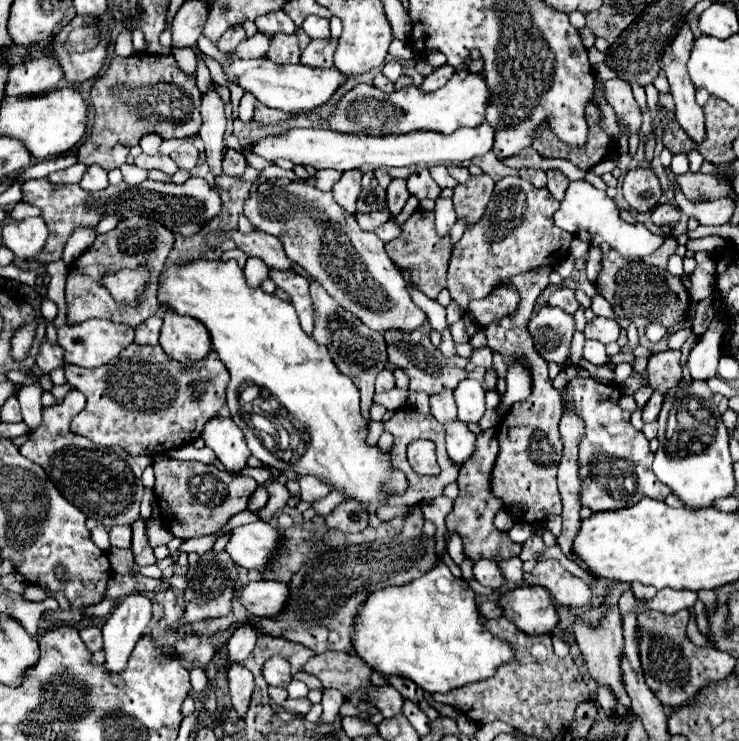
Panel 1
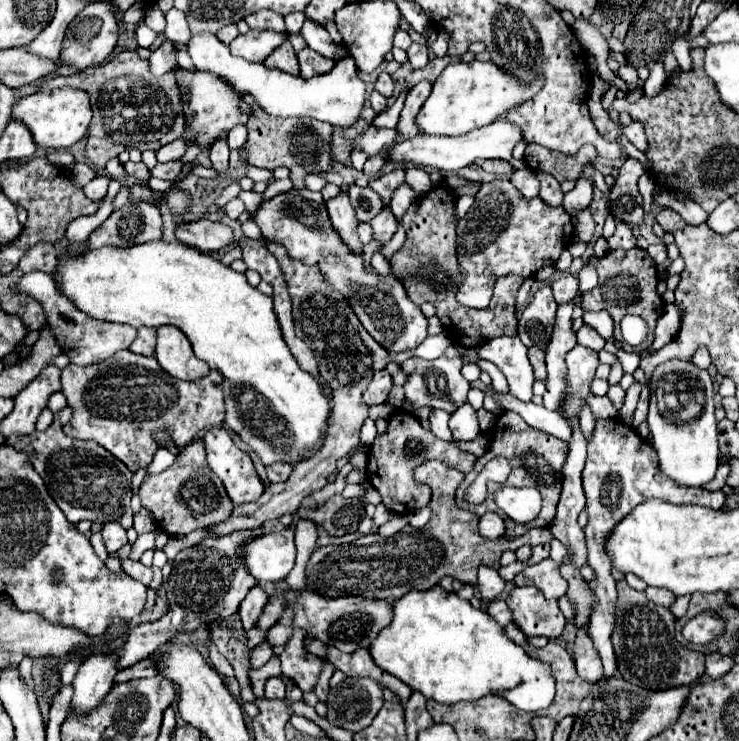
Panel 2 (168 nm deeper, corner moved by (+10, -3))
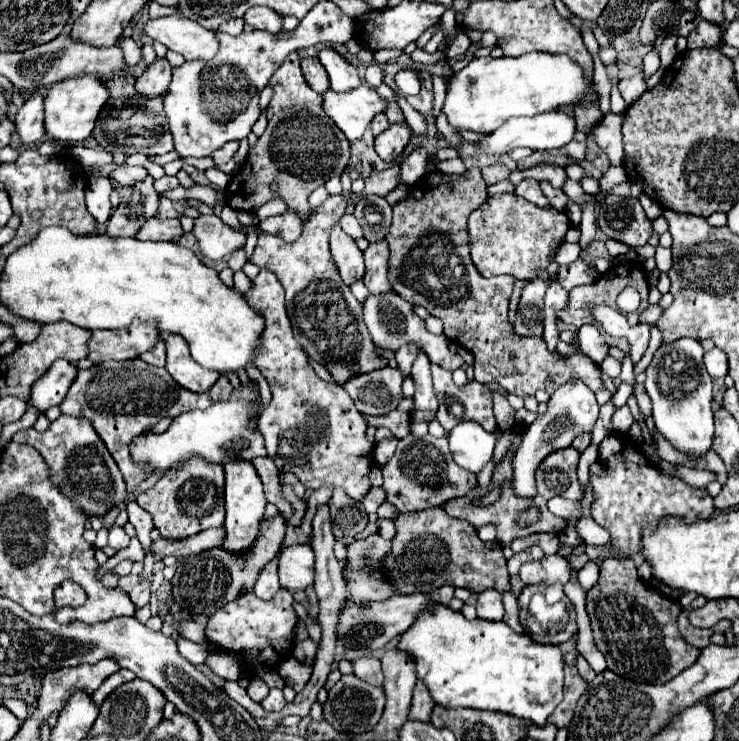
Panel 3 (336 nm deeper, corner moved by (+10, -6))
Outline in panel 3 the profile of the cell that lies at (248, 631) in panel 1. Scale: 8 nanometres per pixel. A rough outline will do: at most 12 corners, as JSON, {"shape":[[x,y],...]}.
{"shape":[[278,559],[260,571],[254,593],[268,601],[280,589]]}

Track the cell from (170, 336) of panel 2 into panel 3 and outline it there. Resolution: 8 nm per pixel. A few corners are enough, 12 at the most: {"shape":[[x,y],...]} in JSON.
{"shape":[[166,335],[168,373],[180,387],[208,391],[222,375],[192,359],[186,339]]}

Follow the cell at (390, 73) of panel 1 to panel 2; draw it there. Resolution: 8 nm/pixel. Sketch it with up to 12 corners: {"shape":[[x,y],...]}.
{"shape":[[382,70],[376,78],[376,90],[382,96],[392,96],[394,80]]}

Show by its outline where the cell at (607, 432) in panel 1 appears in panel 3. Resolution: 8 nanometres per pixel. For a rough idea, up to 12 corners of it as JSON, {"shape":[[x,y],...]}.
{"shape":[[630,437],[600,445],[594,521],[610,551],[642,549],[642,527],[710,519],[714,499],[650,465]]}

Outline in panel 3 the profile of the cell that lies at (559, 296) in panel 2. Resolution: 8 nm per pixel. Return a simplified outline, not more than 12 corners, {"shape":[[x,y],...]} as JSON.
{"shape":[[584,259],[562,265],[558,283],[572,287],[594,283],[596,267]]}

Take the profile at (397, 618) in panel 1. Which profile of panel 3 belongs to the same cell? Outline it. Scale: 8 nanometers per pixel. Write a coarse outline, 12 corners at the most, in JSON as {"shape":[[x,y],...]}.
{"shape":[[422,611],[398,647],[438,705],[544,725],[564,653]]}

